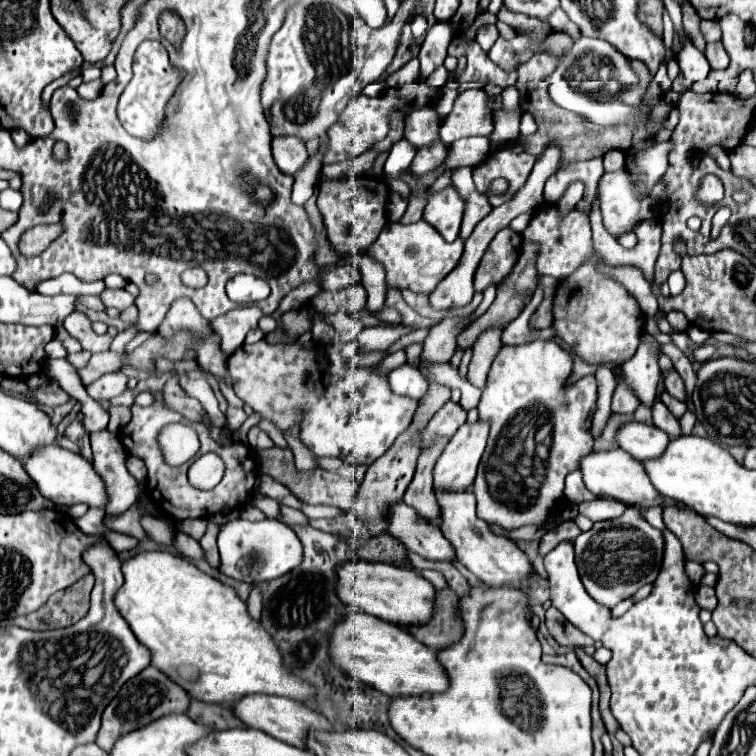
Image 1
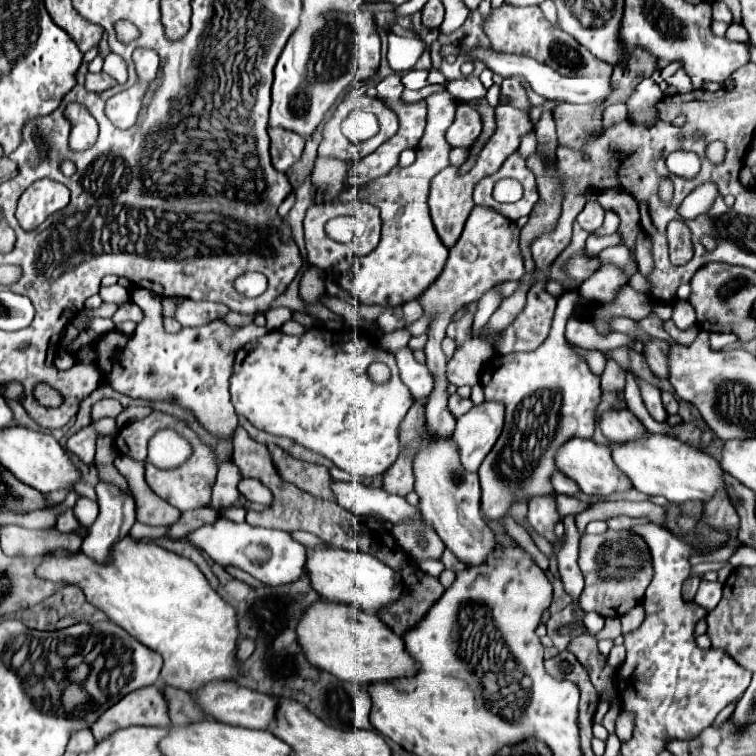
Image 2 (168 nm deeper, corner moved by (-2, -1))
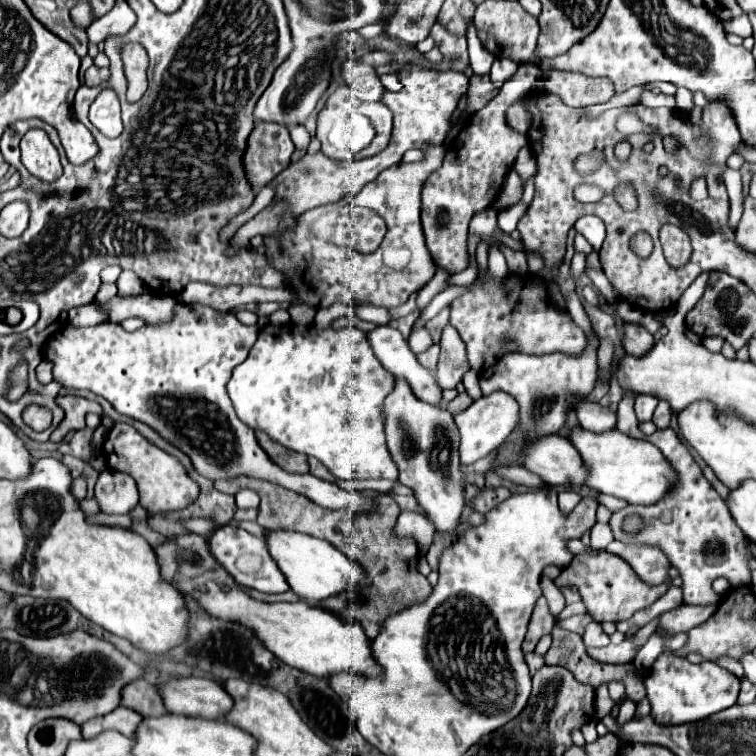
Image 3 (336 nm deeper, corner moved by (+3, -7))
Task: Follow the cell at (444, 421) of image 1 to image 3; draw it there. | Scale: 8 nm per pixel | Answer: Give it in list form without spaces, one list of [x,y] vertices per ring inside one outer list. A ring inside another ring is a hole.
[[[461,393],[461,395],[457,395],[457,397],[447,405],[447,411],[453,413],[453,415],[457,415],[457,413],[465,411],[471,403],[473,403],[473,399],[471,399],[467,393]]]

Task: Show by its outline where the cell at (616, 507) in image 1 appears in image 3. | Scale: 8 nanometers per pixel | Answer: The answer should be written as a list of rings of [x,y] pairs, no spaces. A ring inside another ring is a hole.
[[[631,395],[623,397],[623,401],[619,403],[617,429],[623,431],[625,435],[631,435],[635,439],[647,439],[649,443],[657,445],[657,449],[663,453],[663,457],[677,471],[677,481],[675,481],[673,489],[653,505],[627,505],[625,509],[615,511],[609,521],[609,527],[615,535],[615,539],[623,541],[623,543],[643,543],[649,539],[653,547],[659,547],[665,553],[665,557],[669,559],[671,567],[675,567],[683,579],[683,583],[681,583],[683,603],[715,605],[717,595],[711,589],[711,583],[717,577],[725,577],[733,587],[749,587],[751,585],[749,561],[753,559],[753,553],[749,551],[749,539],[735,525],[725,501],[717,495],[717,491],[713,491],[711,483],[703,477],[701,467],[691,457],[687,445],[679,439],[679,435],[673,429],[655,431],[649,437],[643,435],[639,431],[639,421],[633,411]],[[631,513],[641,515],[645,521],[645,527],[637,535],[627,535],[621,529],[623,519]]]

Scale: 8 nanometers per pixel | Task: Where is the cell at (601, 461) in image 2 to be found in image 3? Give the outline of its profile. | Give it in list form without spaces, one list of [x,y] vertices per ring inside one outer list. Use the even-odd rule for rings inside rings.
[[[549,435],[537,443],[529,443],[529,447],[521,451],[519,465],[549,485],[585,485],[587,469],[583,459],[561,435]]]

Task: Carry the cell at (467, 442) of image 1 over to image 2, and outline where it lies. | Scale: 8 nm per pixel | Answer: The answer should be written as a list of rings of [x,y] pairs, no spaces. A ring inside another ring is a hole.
[[[484,401],[478,407],[472,407],[464,417],[458,419],[452,441],[458,445],[462,467],[468,473],[476,473],[478,465],[490,453],[498,433],[504,425],[504,407],[502,403]]]

